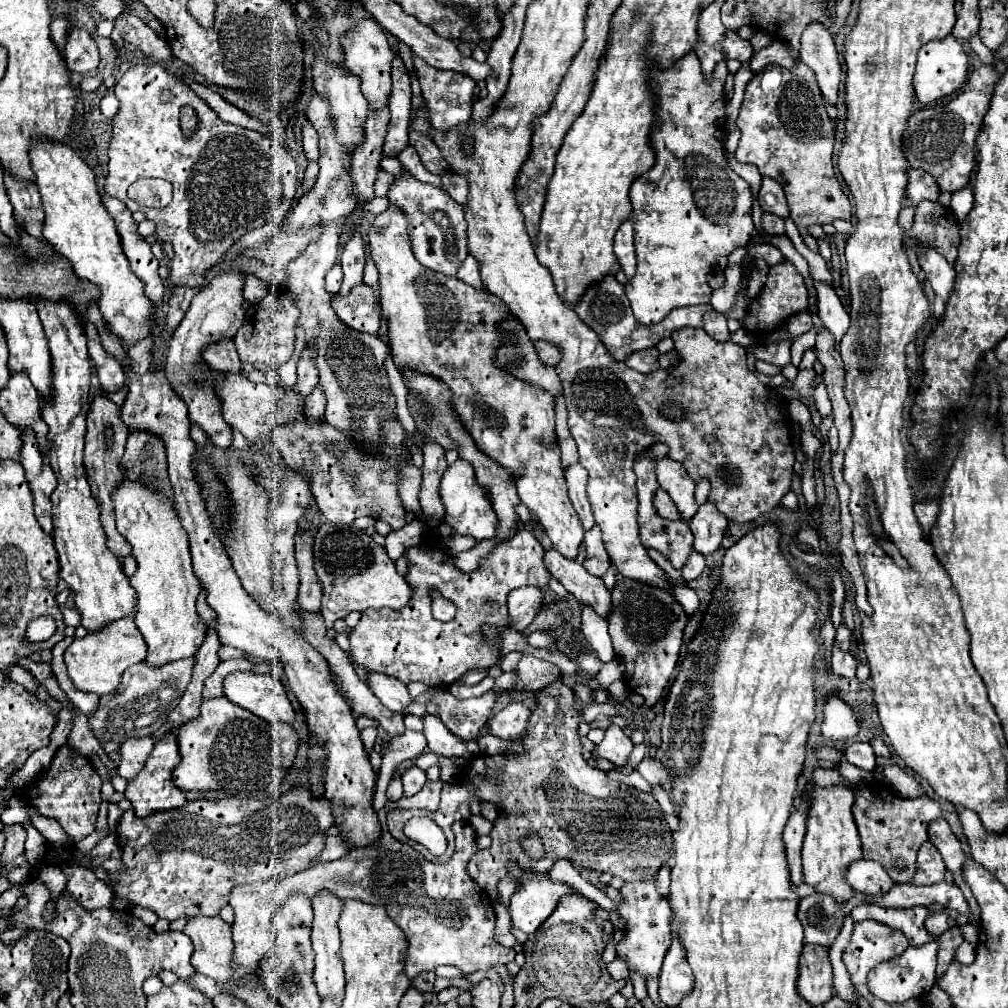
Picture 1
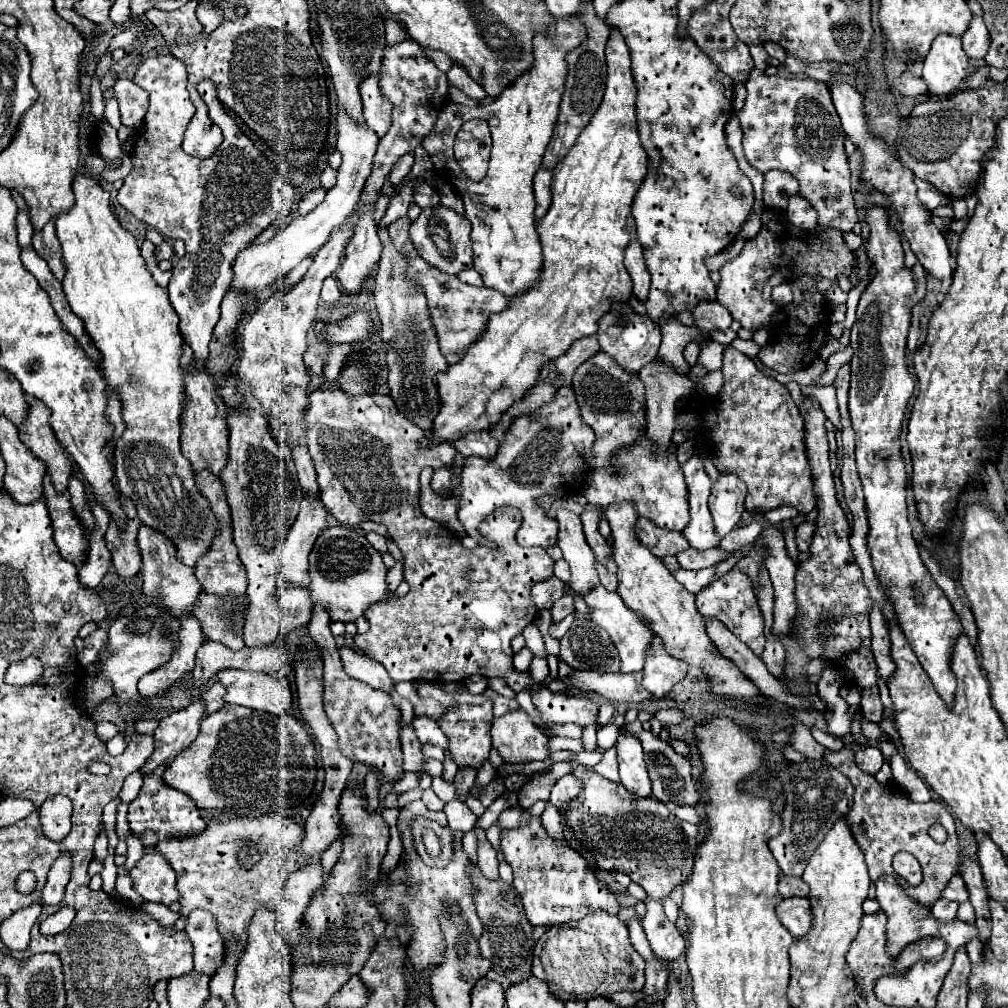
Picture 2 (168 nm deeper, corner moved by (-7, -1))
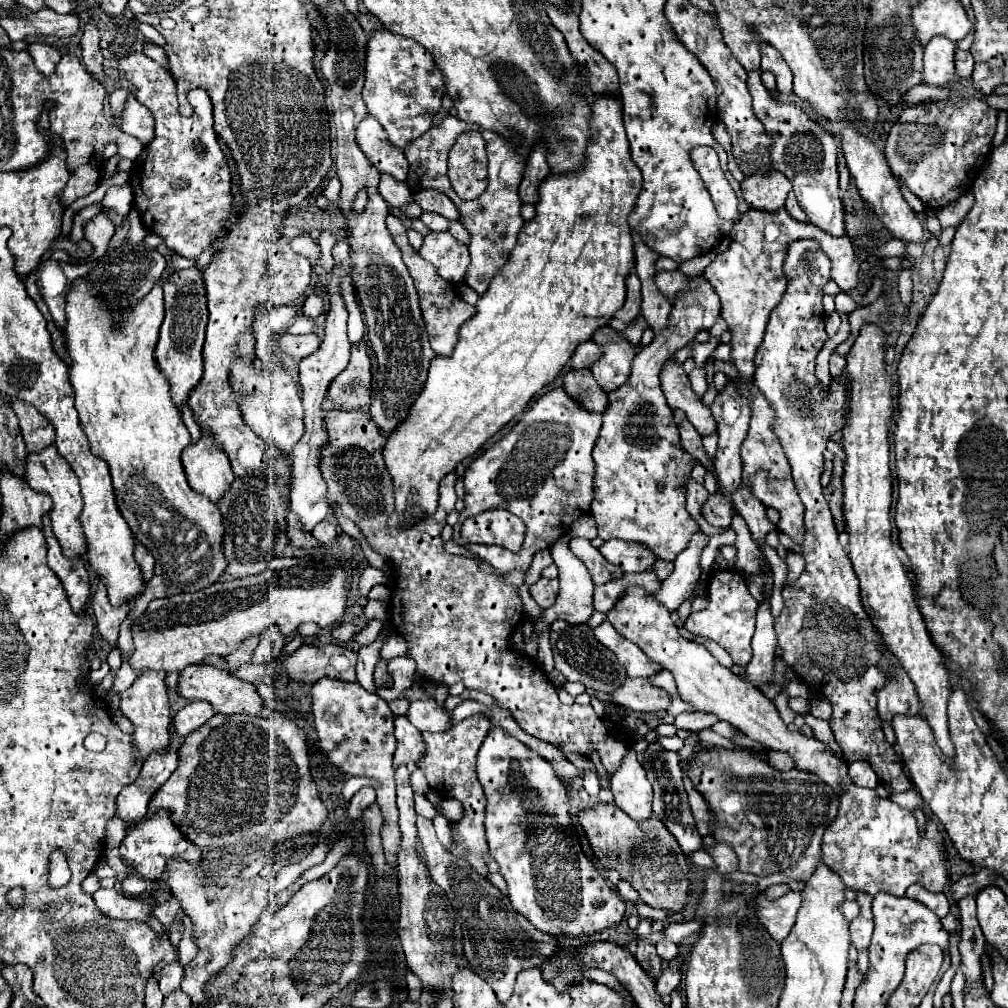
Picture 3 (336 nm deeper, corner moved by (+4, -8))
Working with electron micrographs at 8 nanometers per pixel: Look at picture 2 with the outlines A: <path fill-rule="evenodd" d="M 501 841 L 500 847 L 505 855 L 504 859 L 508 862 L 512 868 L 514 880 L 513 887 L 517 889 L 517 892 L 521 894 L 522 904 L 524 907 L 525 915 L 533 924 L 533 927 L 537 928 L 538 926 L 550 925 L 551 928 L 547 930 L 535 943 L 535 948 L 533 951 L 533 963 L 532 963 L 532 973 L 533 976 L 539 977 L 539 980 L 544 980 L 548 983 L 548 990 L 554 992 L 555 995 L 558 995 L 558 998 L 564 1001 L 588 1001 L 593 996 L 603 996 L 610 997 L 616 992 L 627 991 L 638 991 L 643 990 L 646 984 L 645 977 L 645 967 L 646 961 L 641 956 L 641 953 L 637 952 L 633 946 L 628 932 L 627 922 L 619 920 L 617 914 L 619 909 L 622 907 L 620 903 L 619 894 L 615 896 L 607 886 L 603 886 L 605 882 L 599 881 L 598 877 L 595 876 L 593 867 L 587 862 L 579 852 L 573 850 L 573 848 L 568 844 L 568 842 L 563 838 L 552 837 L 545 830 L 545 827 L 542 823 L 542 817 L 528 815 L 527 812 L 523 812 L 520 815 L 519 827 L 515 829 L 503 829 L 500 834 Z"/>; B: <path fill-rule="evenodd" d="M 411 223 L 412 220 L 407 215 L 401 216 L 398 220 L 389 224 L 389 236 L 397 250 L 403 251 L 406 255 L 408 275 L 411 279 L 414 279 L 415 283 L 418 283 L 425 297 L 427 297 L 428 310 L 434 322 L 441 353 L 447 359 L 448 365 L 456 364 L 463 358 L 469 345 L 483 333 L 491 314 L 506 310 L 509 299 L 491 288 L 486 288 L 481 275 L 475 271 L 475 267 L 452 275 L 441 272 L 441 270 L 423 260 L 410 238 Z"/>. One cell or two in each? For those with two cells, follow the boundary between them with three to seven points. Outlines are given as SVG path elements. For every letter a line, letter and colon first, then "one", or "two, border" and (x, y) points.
A: two, border (616, 915), (599, 909), (580, 919), (551, 926)
B: two, border (455, 275), (465, 283), (475, 286), (483, 285)

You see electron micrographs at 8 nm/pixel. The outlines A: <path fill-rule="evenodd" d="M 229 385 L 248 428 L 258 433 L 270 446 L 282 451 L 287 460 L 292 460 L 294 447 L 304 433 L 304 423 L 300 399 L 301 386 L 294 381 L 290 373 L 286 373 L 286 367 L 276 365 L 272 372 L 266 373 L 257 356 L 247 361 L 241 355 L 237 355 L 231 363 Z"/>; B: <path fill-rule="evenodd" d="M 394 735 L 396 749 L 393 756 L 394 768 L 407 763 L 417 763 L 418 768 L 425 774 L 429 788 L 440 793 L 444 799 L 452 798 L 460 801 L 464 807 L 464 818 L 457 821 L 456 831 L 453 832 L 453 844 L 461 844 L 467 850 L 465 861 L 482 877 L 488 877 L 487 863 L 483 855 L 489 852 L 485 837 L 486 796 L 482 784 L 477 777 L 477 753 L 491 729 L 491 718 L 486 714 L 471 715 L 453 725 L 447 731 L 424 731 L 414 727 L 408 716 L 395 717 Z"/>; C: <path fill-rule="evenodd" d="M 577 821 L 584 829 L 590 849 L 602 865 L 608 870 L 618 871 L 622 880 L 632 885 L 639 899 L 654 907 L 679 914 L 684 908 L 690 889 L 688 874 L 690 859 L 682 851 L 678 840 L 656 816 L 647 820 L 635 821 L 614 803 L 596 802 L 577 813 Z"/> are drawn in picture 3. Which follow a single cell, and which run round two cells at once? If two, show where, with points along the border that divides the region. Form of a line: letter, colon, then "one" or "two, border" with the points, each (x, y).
A: one
B: two, border (421, 732), (424, 753), (417, 764)
C: one

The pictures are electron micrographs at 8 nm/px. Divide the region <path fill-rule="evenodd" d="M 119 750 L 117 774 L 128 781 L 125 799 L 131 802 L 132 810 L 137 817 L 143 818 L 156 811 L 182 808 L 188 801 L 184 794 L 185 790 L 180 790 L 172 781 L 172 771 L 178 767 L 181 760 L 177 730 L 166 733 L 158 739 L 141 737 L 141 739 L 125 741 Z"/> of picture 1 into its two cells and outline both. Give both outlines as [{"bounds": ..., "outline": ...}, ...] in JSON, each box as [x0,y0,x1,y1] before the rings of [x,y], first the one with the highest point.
[{"bounds":[125,730,188,817],"outline":[[[177,730],[169,732],[158,739],[155,739],[152,752],[146,760],[142,771],[127,782],[125,791],[125,799],[132,804],[132,810],[137,817],[147,817],[156,811],[167,811],[176,808],[182,808],[188,801],[185,790],[180,790],[172,781],[172,771],[180,764],[181,755],[179,753]]]},{"bounds":[117,737,154,781],"outline":[[[141,737],[141,739],[129,740],[121,744],[117,774],[126,781],[136,777],[144,768],[145,762],[154,747],[154,742],[154,737]]]}]

